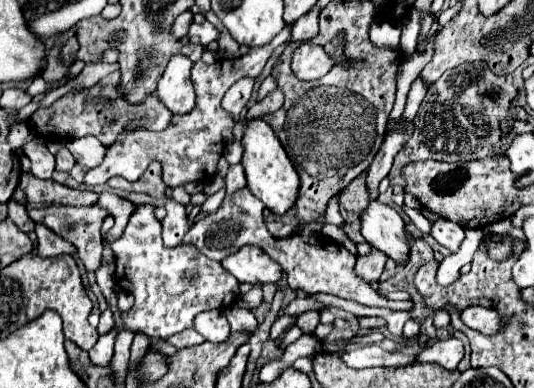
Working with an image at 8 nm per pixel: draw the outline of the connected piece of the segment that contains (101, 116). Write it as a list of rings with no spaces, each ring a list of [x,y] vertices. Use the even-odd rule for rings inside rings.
[[[115,71],[105,79],[101,79],[93,89],[83,89],[83,93],[67,93],[47,109],[39,107],[31,115],[31,121],[35,125],[35,131],[45,139],[57,139],[57,137],[73,139],[73,137],[95,135],[105,147],[109,147],[115,141],[115,137],[121,133],[125,123],[129,125],[135,123],[139,127],[161,131],[171,123],[171,111],[163,107],[163,101],[159,101],[155,93],[149,93],[143,105],[129,105],[127,97],[119,93],[119,71]],[[105,87],[113,87],[113,89],[105,89]]]

